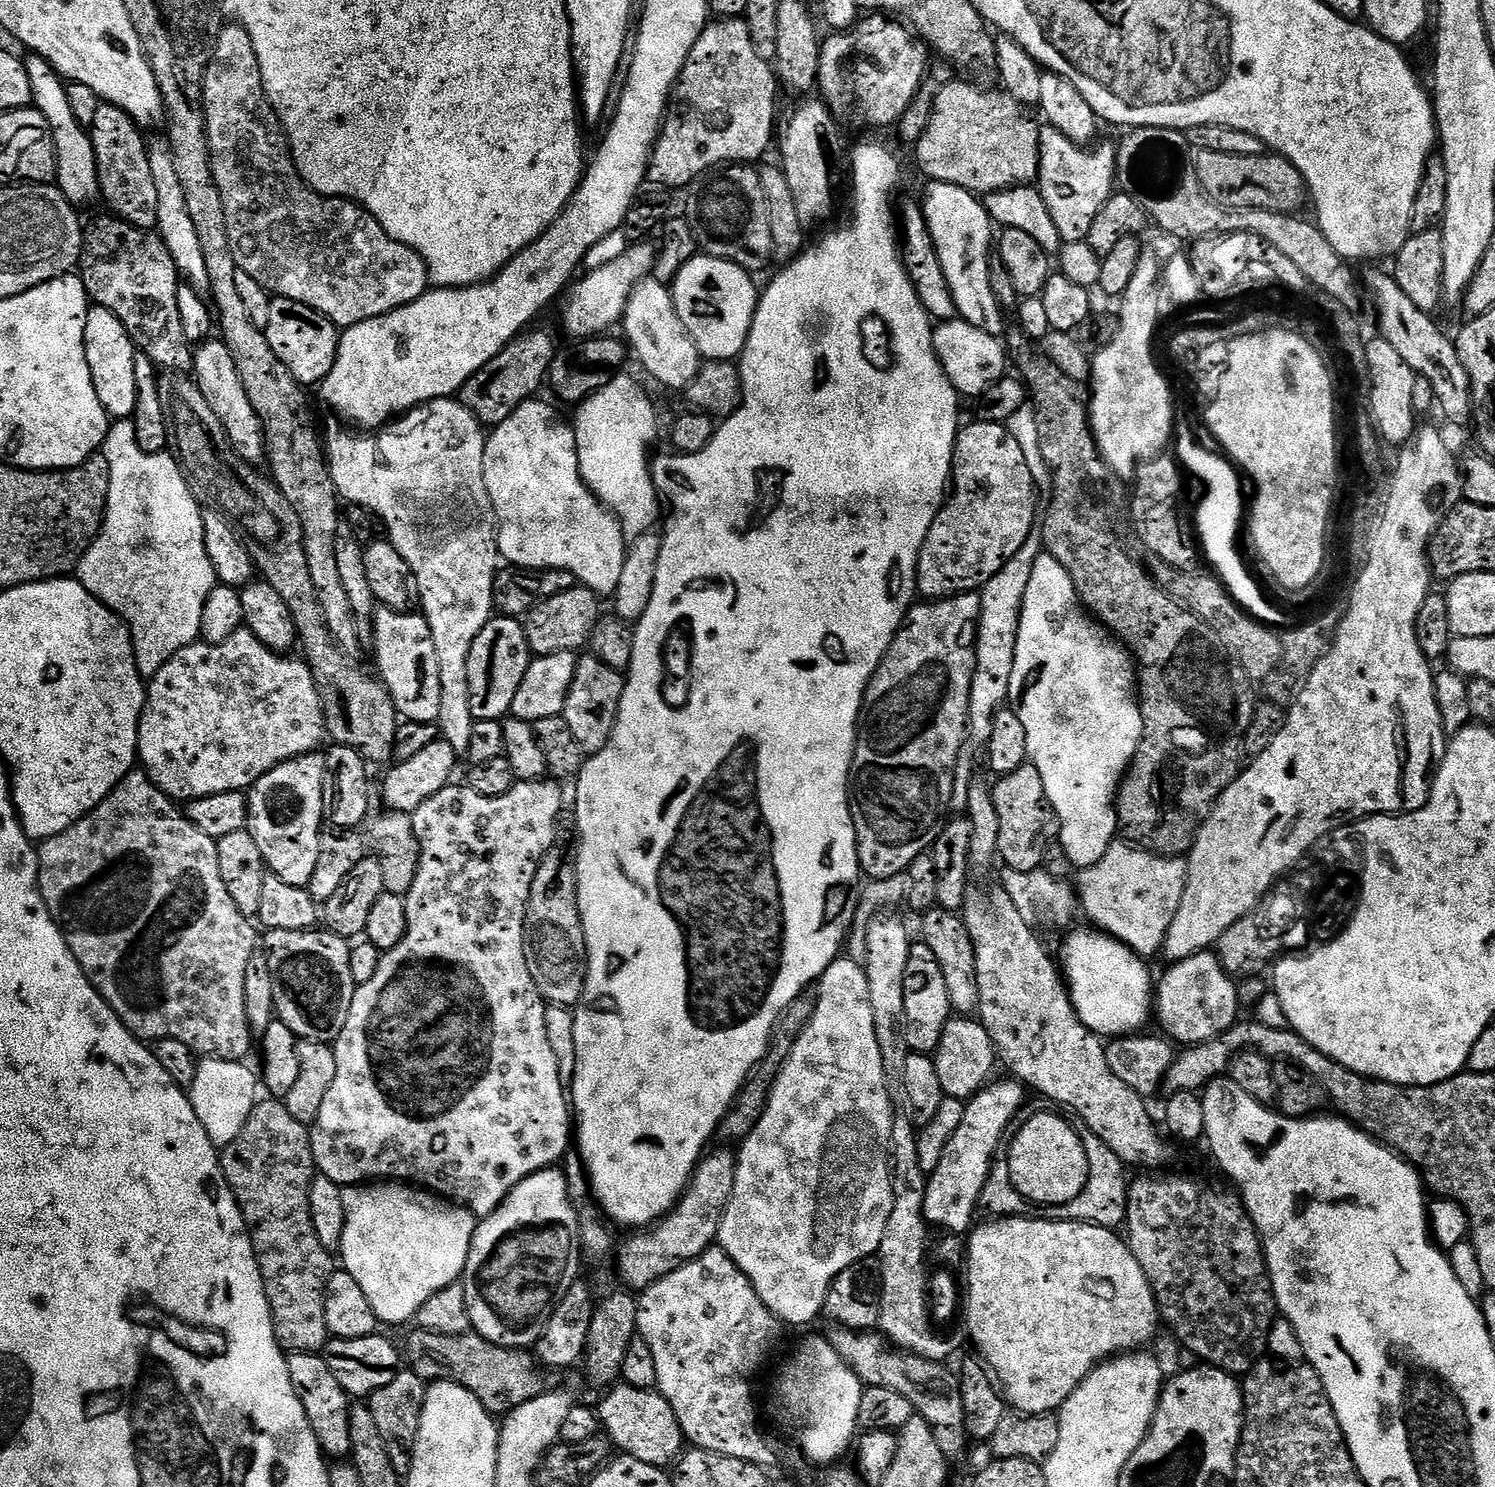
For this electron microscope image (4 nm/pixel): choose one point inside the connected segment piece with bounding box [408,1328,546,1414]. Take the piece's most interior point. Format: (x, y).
(502, 1379)

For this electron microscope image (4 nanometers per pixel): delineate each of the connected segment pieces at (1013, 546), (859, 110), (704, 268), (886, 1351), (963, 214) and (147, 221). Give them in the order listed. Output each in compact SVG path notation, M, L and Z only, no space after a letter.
M981 419L975 423L957 431L950 499L922 542L916 590L928 602L982 589L1018 554L1038 524L1036 486L1017 439L1005 425Z
M872 14L867 17L869 20L861 19L854 28L851 29L850 34L832 34L829 35L828 40L825 39L820 46L820 69L818 70L818 92L825 104L832 109L837 117L843 118L849 112L850 115L860 115L860 120L864 124L869 124L872 128L888 128L895 125L897 122L903 120L906 110L914 102L914 98L918 94L918 90L922 86L925 76L928 74L930 67L930 49L915 31L907 23L901 22L899 19L893 18L888 14Z
M703 254L693 256L682 270L678 270L670 285L672 301L682 326L686 326L705 361L735 361L746 346L758 299L758 287L752 280L755 279L745 268Z
M839 1326L827 1333L828 1339L838 1350L838 1354L856 1372L861 1384L869 1388L885 1388L894 1390L894 1394L902 1394L906 1402L914 1406L916 1415L922 1417L931 1426L934 1442L938 1442L938 1450L950 1462L956 1462L964 1456L970 1445L966 1410L962 1406L962 1390L960 1378L955 1371L948 1369L947 1363L939 1360L927 1360L915 1356L913 1352L901 1352L893 1346L879 1331L855 1332Z
M932 182L927 186L929 188L922 199L924 220L934 238L938 262L942 262L942 274L946 274L946 282L950 282L950 294L954 294L959 319L970 322L970 326L978 326L978 330L986 330L986 334L1003 337L1006 313L994 298L994 290L990 286L988 255L994 252L993 220L973 193L953 184Z
M102 102L98 106L98 115L94 118L90 135L102 200L112 207L109 209L121 220L139 228L155 229L158 225L158 186L154 186L154 174L150 174L148 144L140 125L118 106Z

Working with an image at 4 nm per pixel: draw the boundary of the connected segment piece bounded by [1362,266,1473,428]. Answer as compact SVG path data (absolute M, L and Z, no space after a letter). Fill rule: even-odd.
M1372 266L1368 273L1363 273L1362 284L1372 295L1372 300L1376 303L1376 316L1380 319L1379 339L1390 342L1390 346L1394 346L1394 350L1405 360L1406 366L1410 366L1410 370L1414 370L1417 376L1426 378L1426 382L1430 382L1431 388L1434 389L1434 398L1436 399L1436 408L1444 411L1444 416L1452 424L1464 428L1473 423L1472 418L1472 387L1470 386L1470 378L1466 374L1466 366L1462 366L1462 358L1458 358L1458 350L1451 335L1447 336L1438 325L1432 321L1433 317L1427 312L1418 310L1418 306L1414 306L1414 302L1410 302L1410 297L1402 291L1402 286L1398 286L1395 275L1391 271L1383 272L1382 269L1376 268L1380 266Z

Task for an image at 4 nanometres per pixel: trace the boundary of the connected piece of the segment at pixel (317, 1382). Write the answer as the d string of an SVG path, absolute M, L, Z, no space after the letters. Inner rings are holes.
M294 1352L288 1356L290 1382L294 1382L294 1394L306 1410L306 1418L320 1443L320 1451L325 1457L351 1457L350 1446L350 1397L348 1391L334 1378L334 1370L326 1366L323 1355L315 1352Z

